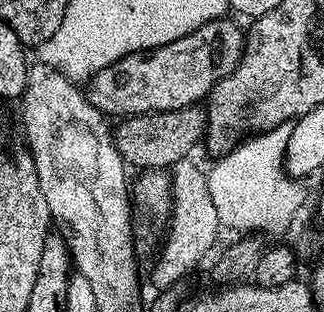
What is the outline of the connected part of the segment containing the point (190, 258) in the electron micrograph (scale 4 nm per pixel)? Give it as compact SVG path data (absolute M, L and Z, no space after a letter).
M189 156L180 159L169 170L173 188L173 210L169 224L171 232L166 242L164 239L163 247L160 249L162 252L157 256L162 267L157 274L161 278L166 276L166 270L187 272L193 269L212 248L219 230L221 231L221 223L211 199L208 175L192 160Z

